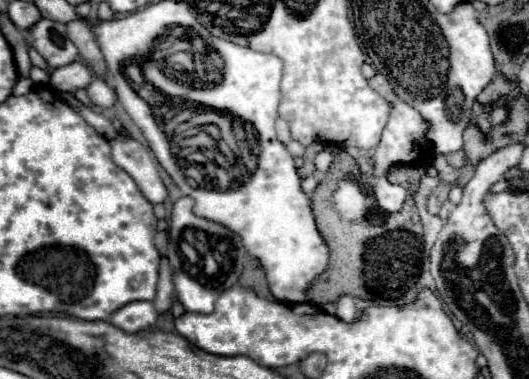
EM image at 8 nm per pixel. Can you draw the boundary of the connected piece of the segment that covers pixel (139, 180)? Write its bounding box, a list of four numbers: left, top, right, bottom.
[110,134,166,204]

